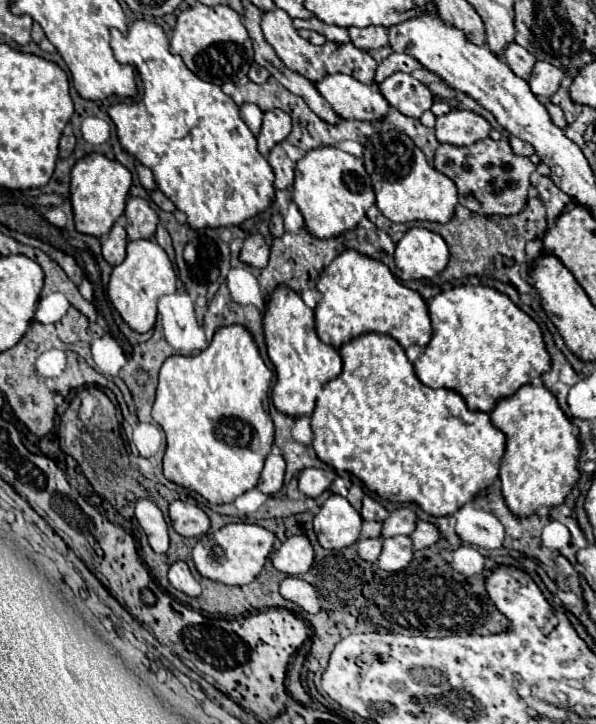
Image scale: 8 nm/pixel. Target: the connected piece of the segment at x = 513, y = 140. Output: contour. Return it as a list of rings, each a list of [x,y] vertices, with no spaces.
[[[510,136],[510,146],[512,146],[512,150],[514,150],[516,154],[520,154],[520,156],[532,156],[532,154],[534,154],[534,148],[532,148],[530,144],[518,140],[516,136]]]

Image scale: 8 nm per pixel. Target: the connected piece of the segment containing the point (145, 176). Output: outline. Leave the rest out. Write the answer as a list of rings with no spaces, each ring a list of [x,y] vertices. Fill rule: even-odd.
[[[136,162],[136,172],[138,172],[138,178],[140,178],[140,184],[142,184],[146,190],[154,190],[154,188],[156,188],[156,182],[154,182],[154,178],[152,178],[152,172],[150,172],[144,164]]]

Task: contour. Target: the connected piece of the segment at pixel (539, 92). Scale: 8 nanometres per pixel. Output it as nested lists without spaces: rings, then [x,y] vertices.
[[[536,62],[528,84],[538,98],[550,98],[560,88],[562,80],[564,80],[562,68],[556,68],[550,62]]]

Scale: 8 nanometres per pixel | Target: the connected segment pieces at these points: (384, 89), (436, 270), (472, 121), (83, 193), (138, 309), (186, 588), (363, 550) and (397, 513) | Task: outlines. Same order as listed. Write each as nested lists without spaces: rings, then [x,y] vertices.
[[[396,72],[394,76],[386,78],[382,84],[378,84],[378,88],[392,108],[400,110],[404,116],[410,118],[422,116],[422,112],[430,110],[434,102],[428,86],[404,72]]]
[[[410,228],[396,244],[394,262],[402,270],[402,280],[420,280],[438,276],[448,264],[448,246],[436,232]]]
[[[454,110],[448,112],[446,116],[440,116],[436,120],[436,138],[442,144],[452,144],[452,146],[472,146],[474,142],[480,142],[488,138],[490,124],[468,110]]]
[[[86,154],[70,172],[70,200],[74,212],[74,228],[82,234],[102,238],[110,232],[114,222],[124,214],[126,196],[132,186],[132,174],[116,160],[108,160],[102,154]]]
[[[134,240],[128,242],[126,260],[112,268],[108,298],[114,308],[120,312],[122,320],[136,332],[148,332],[156,322],[156,300],[164,294],[176,290],[176,274],[166,252],[158,246],[156,240]]]
[[[174,562],[168,570],[168,580],[176,590],[184,592],[186,596],[200,596],[202,592],[200,584],[190,574],[190,568],[186,566],[186,562]]]
[[[374,538],[374,540],[358,540],[356,542],[356,550],[358,550],[358,556],[362,560],[368,560],[368,562],[376,562],[380,552],[382,552],[382,540],[380,538]]]
[[[398,508],[382,522],[382,536],[380,538],[392,538],[398,534],[410,536],[410,532],[414,532],[416,520],[418,518],[410,508]]]

